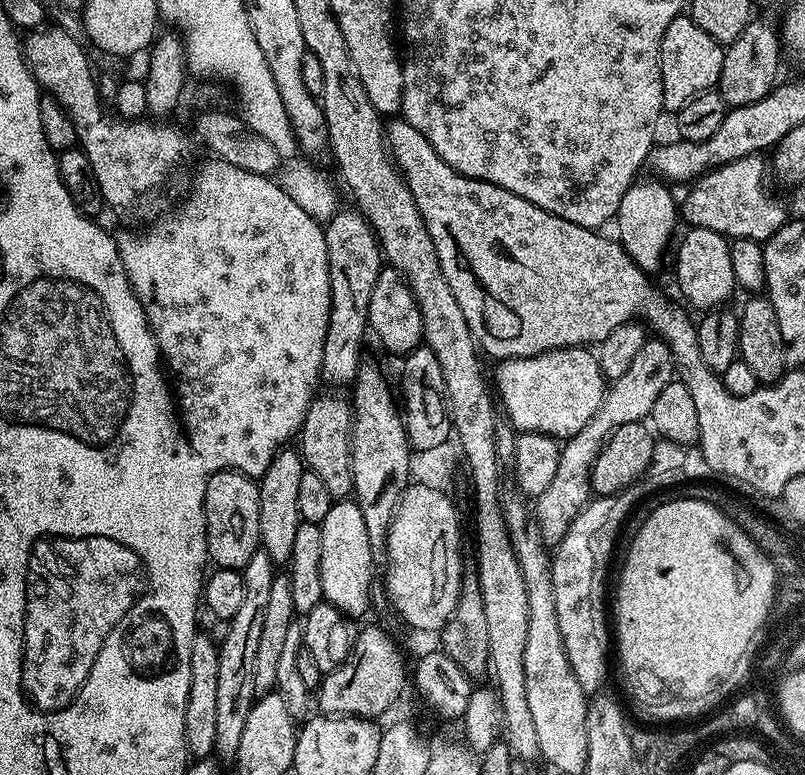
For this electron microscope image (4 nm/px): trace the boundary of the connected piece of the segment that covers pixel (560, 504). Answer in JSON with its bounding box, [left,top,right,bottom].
[534,338,676,545]

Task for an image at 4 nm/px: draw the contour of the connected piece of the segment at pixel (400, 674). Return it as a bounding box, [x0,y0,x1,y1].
[319,627,404,718]

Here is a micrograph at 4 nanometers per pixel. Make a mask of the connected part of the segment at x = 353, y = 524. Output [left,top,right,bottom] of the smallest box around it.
[320,499,374,618]

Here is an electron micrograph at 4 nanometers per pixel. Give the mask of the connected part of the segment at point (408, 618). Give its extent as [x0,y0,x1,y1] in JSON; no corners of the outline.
[384,483,460,634]

